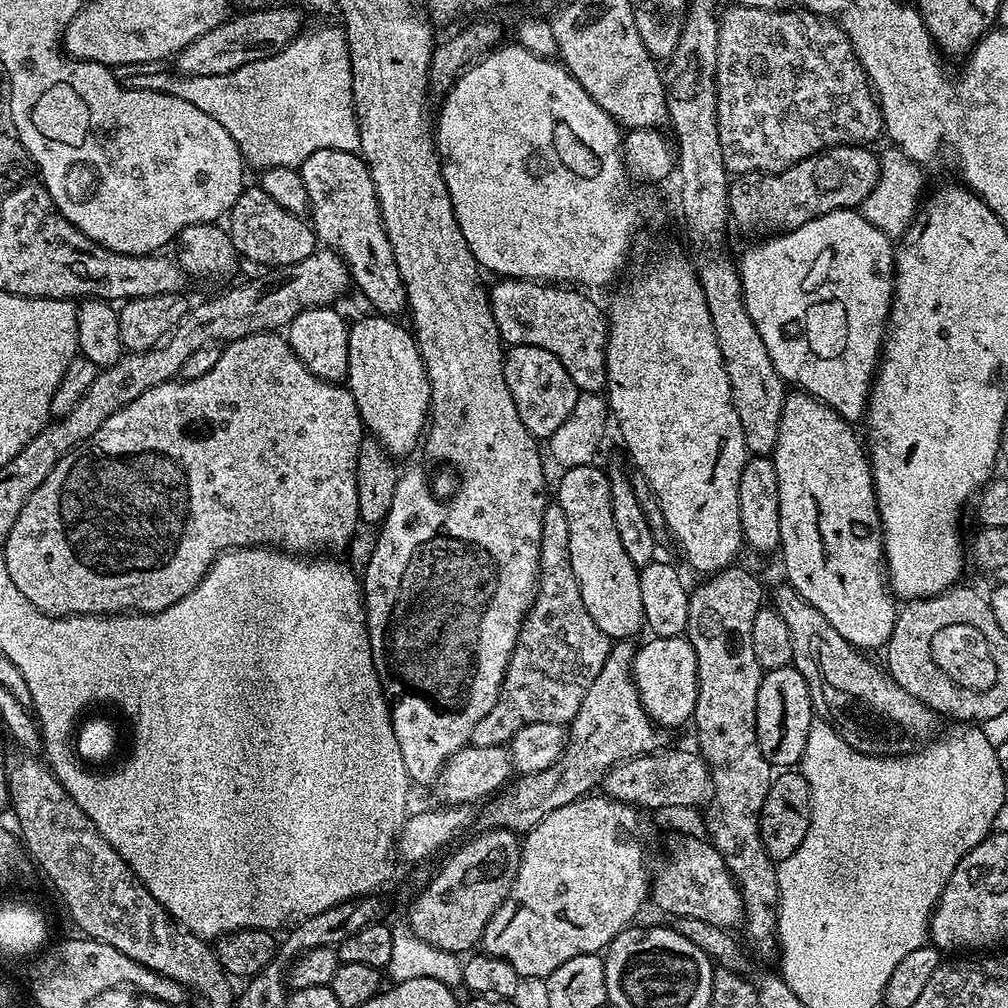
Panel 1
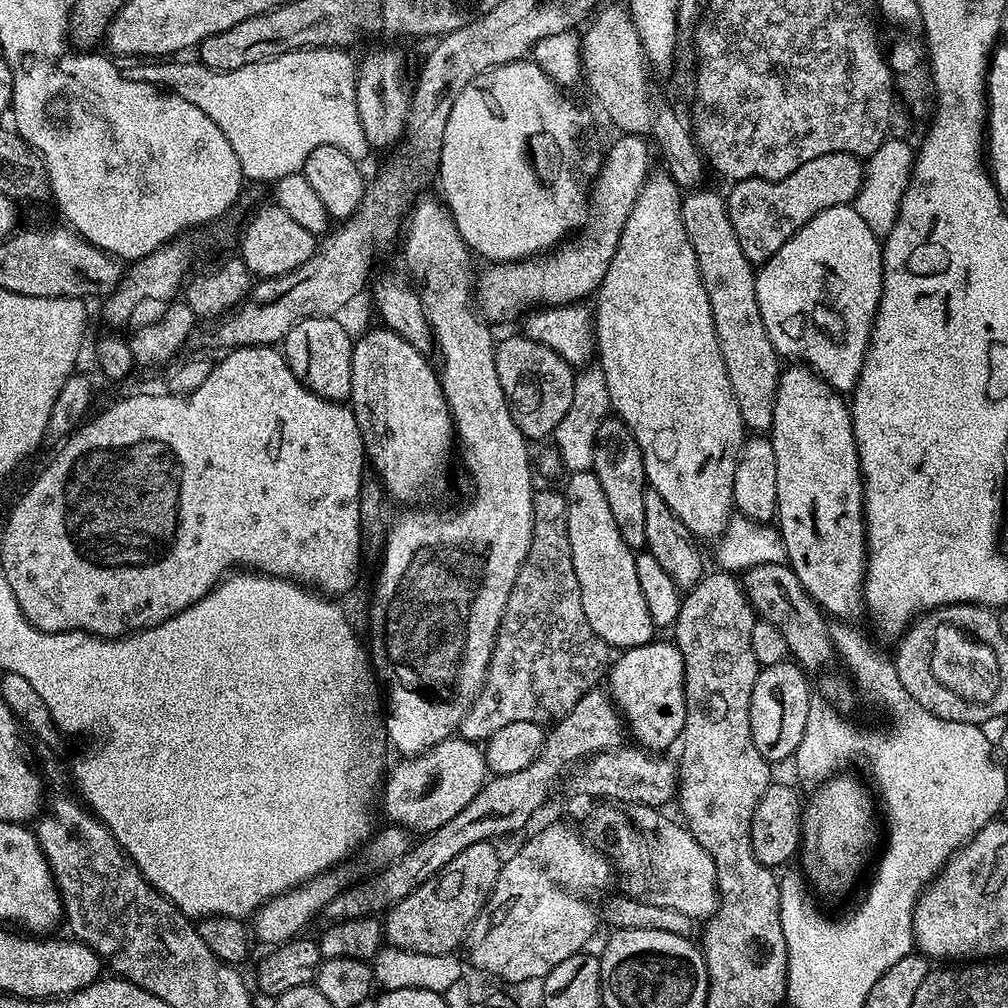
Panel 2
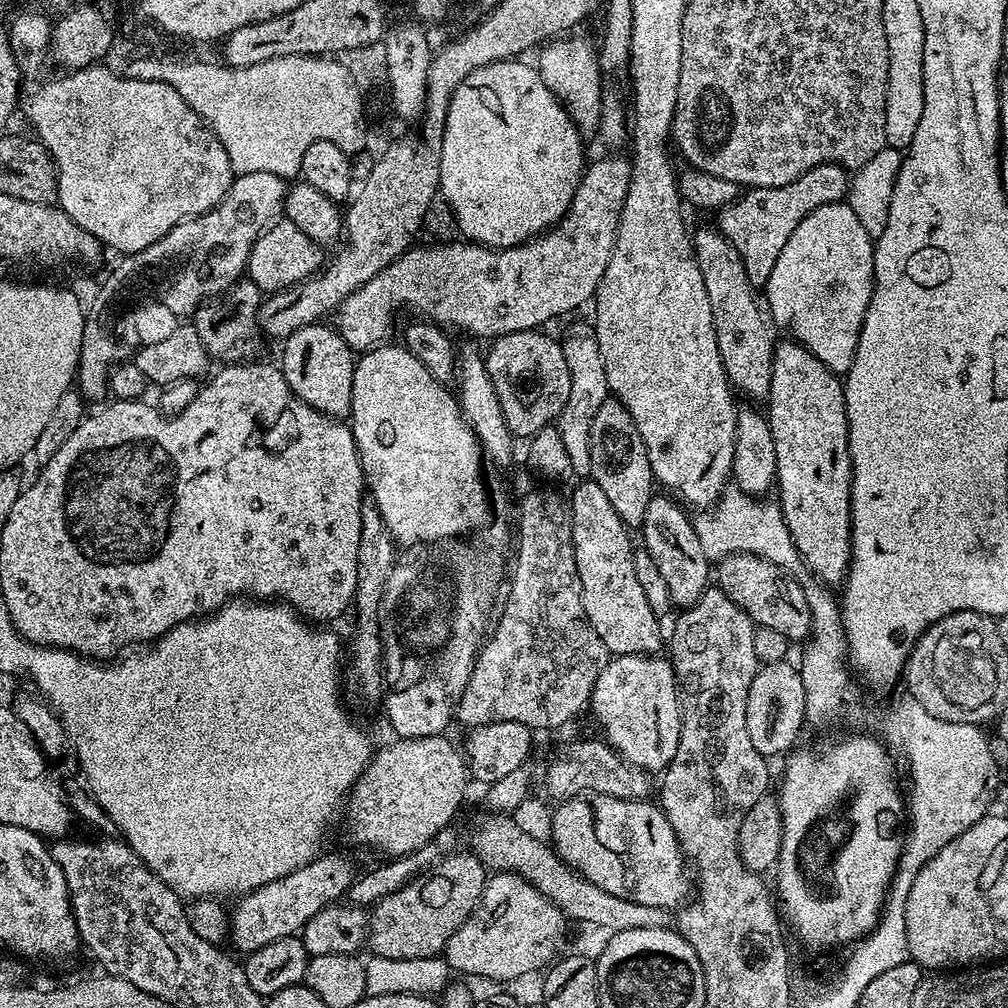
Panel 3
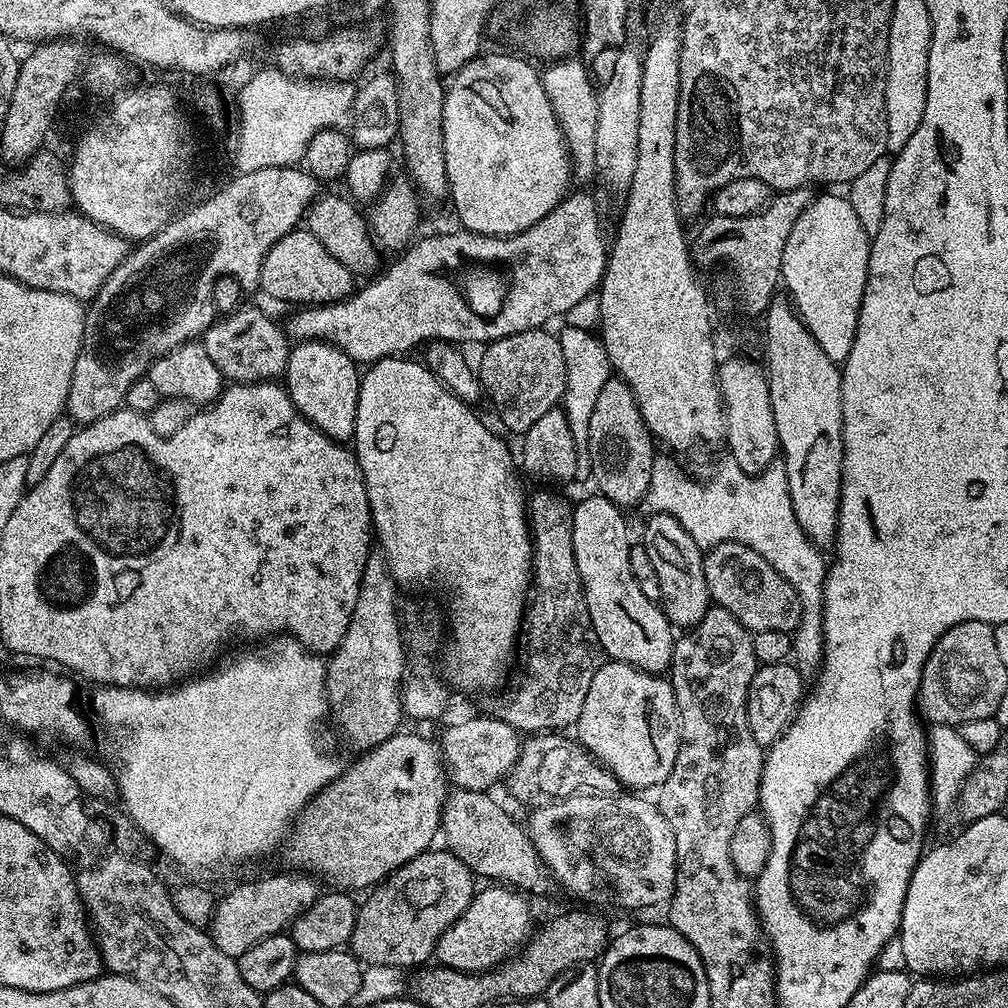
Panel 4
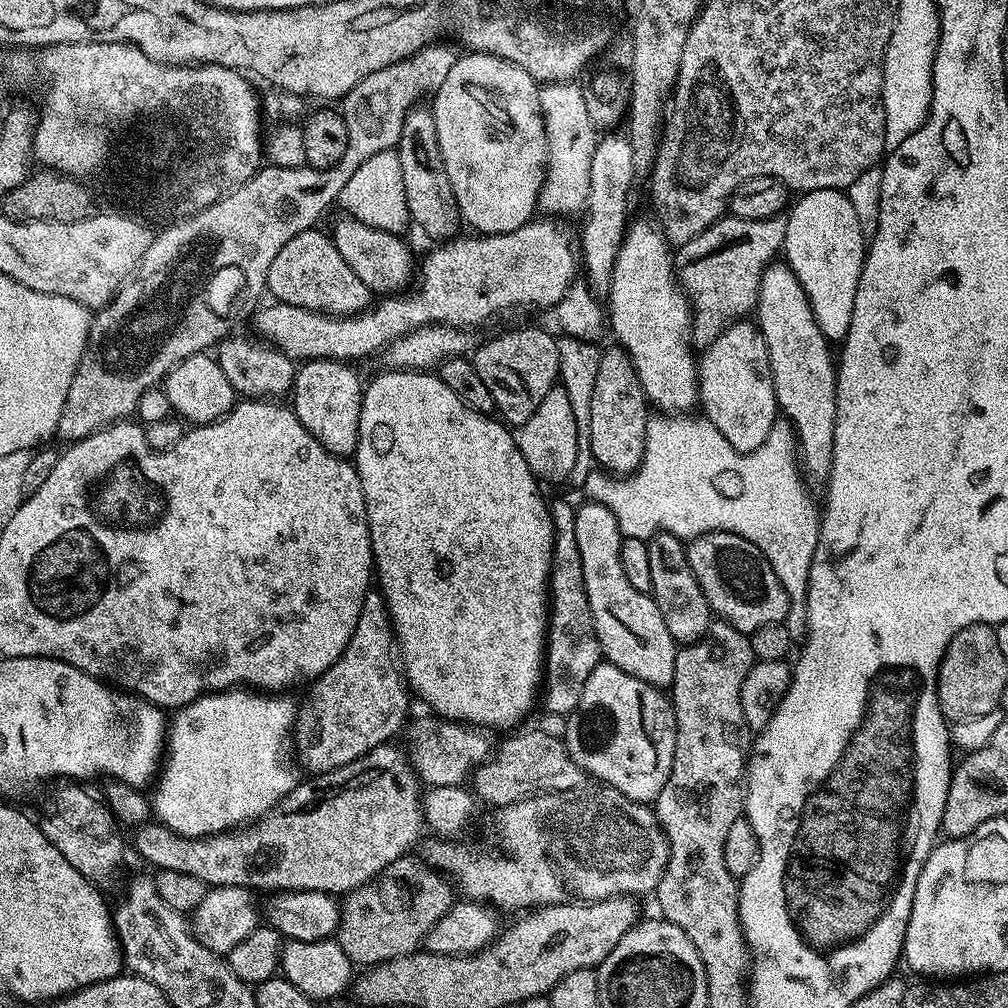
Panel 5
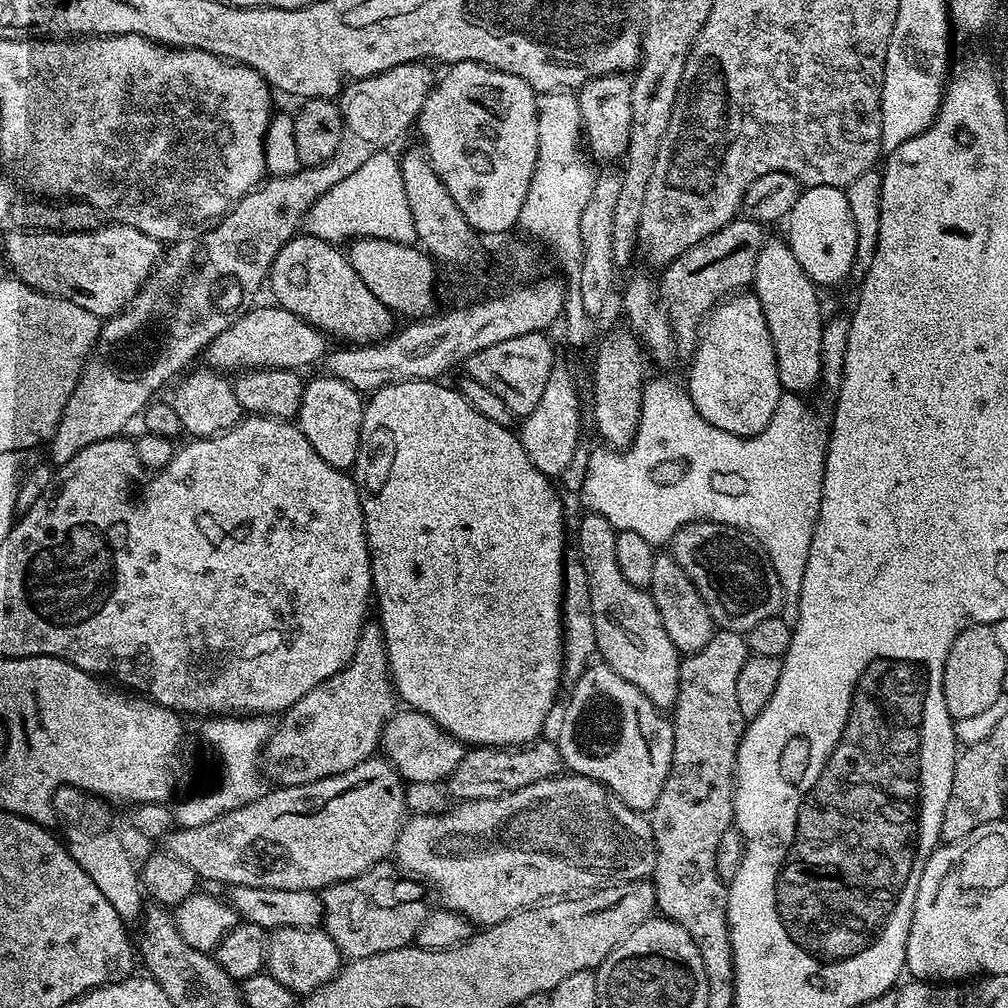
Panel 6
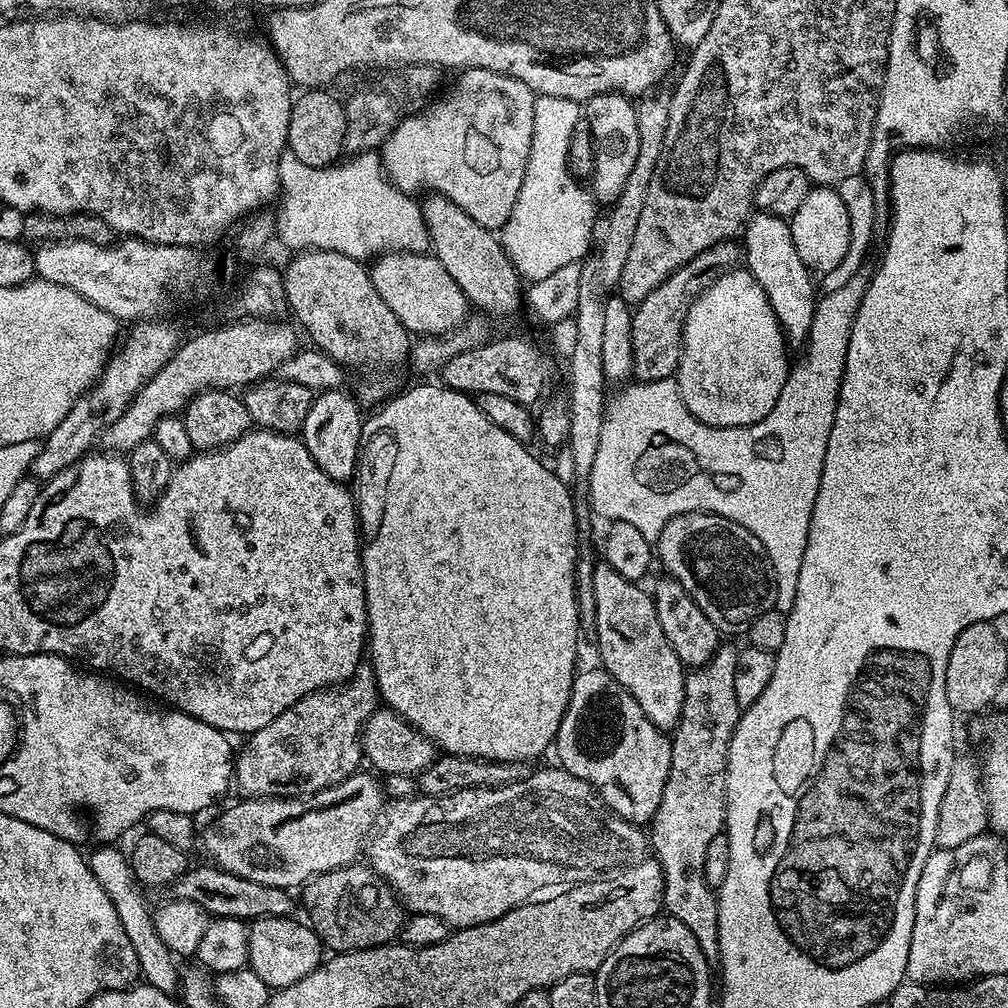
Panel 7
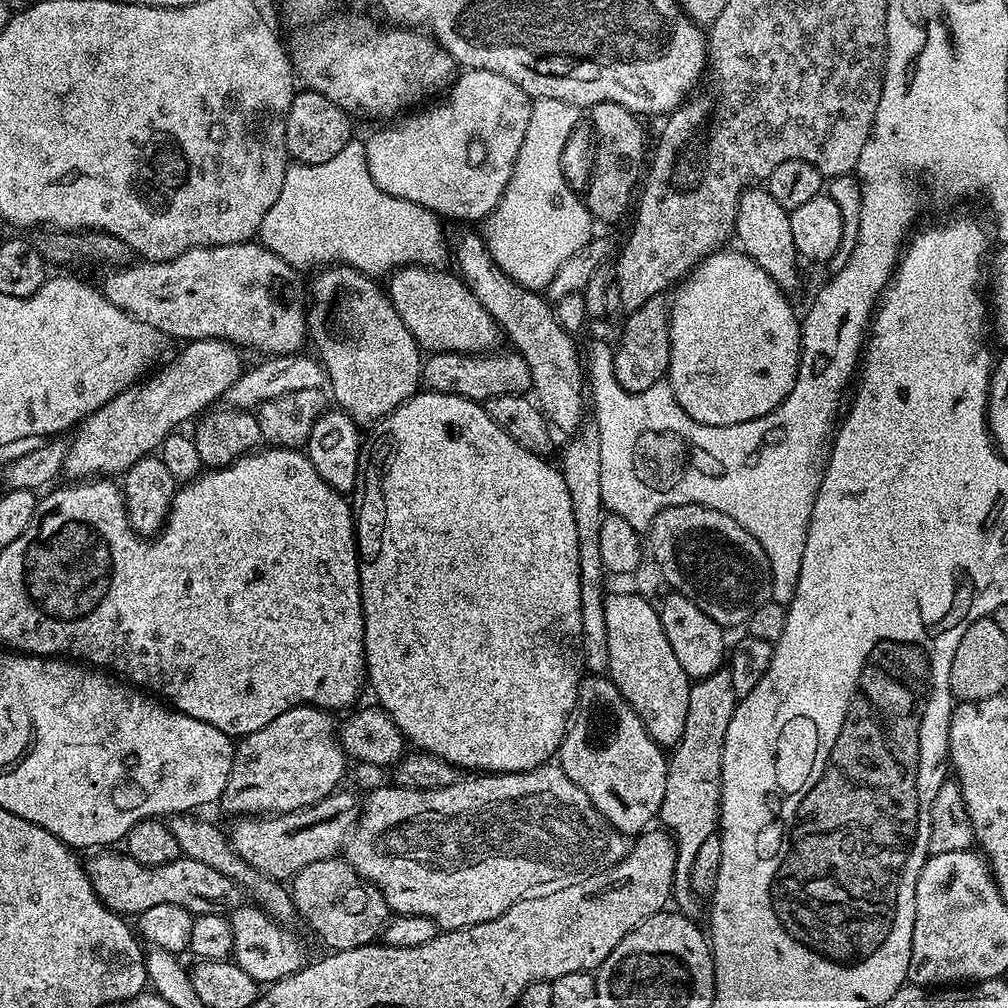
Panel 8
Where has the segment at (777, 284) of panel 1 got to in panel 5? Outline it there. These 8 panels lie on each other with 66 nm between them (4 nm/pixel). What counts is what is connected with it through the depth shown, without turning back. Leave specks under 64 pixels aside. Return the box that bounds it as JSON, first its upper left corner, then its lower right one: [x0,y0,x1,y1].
[782,189,866,342]

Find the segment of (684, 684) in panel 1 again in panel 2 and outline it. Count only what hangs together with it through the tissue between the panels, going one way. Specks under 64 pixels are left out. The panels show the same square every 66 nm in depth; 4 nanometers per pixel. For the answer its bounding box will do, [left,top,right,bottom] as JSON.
[606,638,686,754]

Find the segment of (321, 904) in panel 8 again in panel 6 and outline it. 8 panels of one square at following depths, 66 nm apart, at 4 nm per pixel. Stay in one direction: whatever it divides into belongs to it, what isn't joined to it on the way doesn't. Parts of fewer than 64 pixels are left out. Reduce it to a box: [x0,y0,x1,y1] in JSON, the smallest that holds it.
[322,863,430,960]

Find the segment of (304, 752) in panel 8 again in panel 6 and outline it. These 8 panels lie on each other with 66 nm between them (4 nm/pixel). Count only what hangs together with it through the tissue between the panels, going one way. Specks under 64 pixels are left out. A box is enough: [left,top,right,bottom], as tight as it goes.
[259,623,398,786]

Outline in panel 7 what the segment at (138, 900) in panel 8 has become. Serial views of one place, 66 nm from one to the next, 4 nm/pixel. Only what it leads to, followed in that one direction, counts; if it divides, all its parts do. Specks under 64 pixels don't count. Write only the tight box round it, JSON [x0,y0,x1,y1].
[174,866,293,922]

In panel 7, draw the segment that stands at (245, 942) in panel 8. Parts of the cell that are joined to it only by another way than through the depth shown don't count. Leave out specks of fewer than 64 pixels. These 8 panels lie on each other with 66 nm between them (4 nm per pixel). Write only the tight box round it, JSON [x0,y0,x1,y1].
[248,916,326,990]

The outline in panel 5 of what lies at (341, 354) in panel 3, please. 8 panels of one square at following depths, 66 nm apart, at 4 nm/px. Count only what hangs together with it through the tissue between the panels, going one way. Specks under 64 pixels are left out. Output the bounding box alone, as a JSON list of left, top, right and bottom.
[290,360,365,457]

